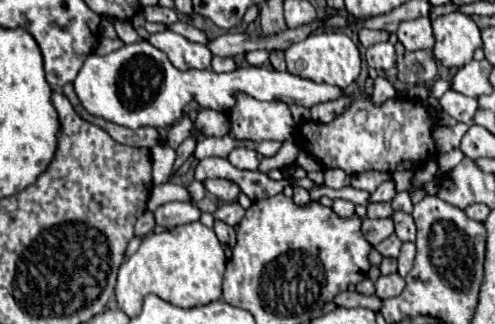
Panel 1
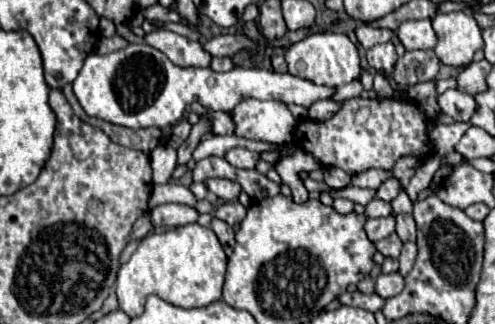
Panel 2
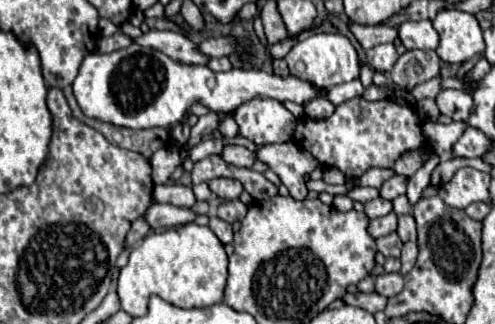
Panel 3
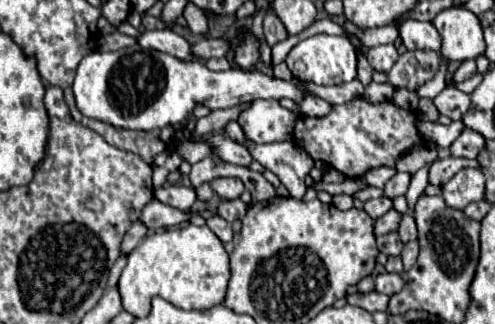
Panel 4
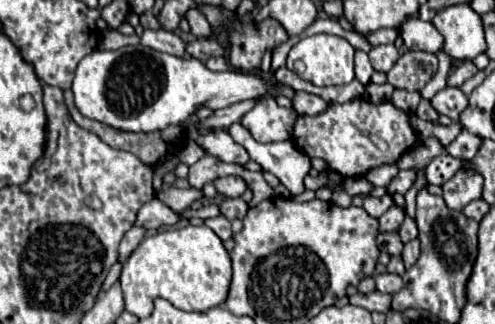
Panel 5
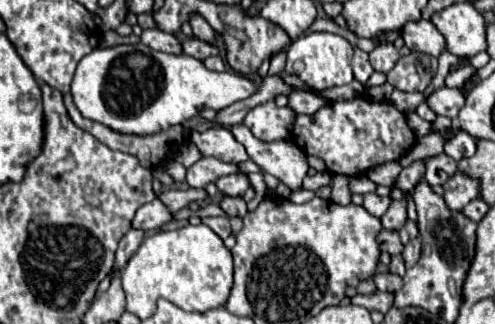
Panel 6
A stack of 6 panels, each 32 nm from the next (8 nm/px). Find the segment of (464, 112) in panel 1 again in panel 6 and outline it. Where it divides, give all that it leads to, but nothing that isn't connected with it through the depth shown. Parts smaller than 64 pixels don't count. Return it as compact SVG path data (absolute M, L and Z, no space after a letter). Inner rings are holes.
M438 88L426 96L426 104L438 116L448 116L454 120L464 106L464 94L456 88Z

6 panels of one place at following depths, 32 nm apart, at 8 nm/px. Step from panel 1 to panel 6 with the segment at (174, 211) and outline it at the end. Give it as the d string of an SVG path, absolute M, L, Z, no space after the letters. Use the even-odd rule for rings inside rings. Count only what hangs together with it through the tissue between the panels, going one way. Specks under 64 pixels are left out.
M154 198L152 202L148 202L136 210L132 228L140 228L146 232L146 230L158 230L162 224L168 224L168 222L172 222L172 214L158 198Z

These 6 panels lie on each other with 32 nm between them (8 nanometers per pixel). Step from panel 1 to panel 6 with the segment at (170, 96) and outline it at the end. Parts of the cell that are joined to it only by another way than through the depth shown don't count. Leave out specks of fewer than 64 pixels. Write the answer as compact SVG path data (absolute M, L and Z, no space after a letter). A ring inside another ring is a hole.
M144 44L94 48L76 68L72 98L80 114L120 134L150 136L198 116L204 108L226 108L254 94L256 84L236 72L212 72L186 54L164 54Z

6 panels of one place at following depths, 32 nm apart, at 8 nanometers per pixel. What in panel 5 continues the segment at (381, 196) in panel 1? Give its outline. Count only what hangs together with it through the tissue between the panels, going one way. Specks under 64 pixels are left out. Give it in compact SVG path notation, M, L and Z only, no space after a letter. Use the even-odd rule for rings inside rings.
M410 168L410 170L402 170L402 172L398 172L398 176L388 184L388 192L390 192L390 194L394 194L394 192L406 194L406 192L412 188L412 184L414 184L416 174L418 174L416 168Z

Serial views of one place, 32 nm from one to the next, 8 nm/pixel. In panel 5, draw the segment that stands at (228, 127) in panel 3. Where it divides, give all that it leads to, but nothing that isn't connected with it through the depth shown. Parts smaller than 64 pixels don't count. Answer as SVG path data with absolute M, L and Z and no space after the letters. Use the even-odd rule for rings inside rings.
M232 124L228 128L230 136L246 148L250 158L262 166L264 172L274 174L292 194L304 192L304 176L310 170L310 158L292 140L260 144L242 124Z

